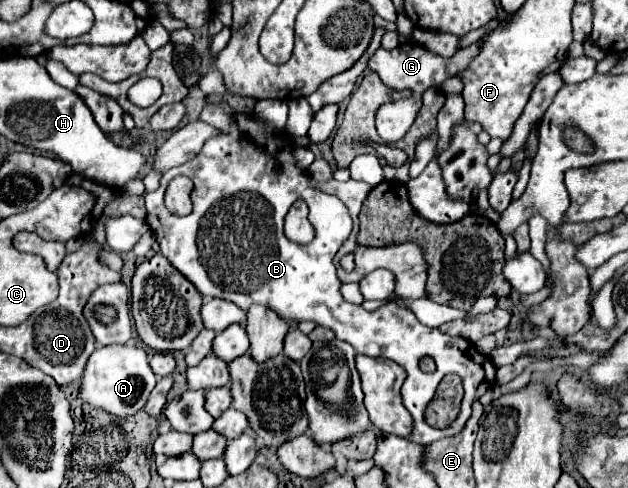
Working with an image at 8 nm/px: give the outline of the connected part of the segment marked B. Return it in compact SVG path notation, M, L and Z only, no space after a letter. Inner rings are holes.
M206 107L200 113L200 119L214 125L216 129L220 129L222 135L208 139L204 149L192 161L188 161L180 167L168 169L162 175L160 187L156 191L144 195L146 197L146 211L148 211L146 223L150 225L152 233L156 235L156 241L160 243L162 255L206 299L214 299L214 297L226 299L226 301L236 303L244 311L248 311L250 305L264 305L268 309L276 311L276 315L288 323L314 321L322 327L332 329L338 339L348 341L356 349L356 353L372 355L372 357L388 357L390 361L398 363L406 371L406 381L402 385L402 403L414 419L412 433L408 437L412 443L426 445L426 443L432 443L436 439L456 435L460 429L464 429L464 423L470 417L472 401L476 401L480 397L480 385L486 381L488 369L490 369L490 385L496 381L498 367L494 365L494 361L490 361L490 357L480 355L478 349L472 345L472 341L462 339L462 337L450 337L450 335L442 333L440 329L432 329L432 327L422 325L410 309L396 305L392 299L388 299L382 307L378 307L374 311L366 311L360 305L348 303L338 291L342 283L336 275L336 265L334 265L334 257L336 257L338 249L344 245L344 241L352 233L352 217L348 213L348 207L338 197L332 197L332 195L322 193L318 189L312 189L308 185L308 173L294 167L292 143L290 143L288 135L274 135L254 115L226 115L222 109L216 109L216 107ZM176 175L186 175L194 181L194 191L192 191L194 209L186 217L170 217L170 211L166 211L166 205L164 205L166 183ZM296 199L308 201L310 223L316 229L314 239L306 245L298 245L298 243L288 241L284 237L284 229L282 229L290 201L296 201ZM424 355L430 355L436 361L436 371L430 375L422 373L418 367L418 361ZM448 373L458 373L462 377L464 399L462 399L460 413L452 421L452 425L448 425L444 429L436 429L436 427L430 427L426 423L424 411L426 411L428 403L432 401L438 383Z

